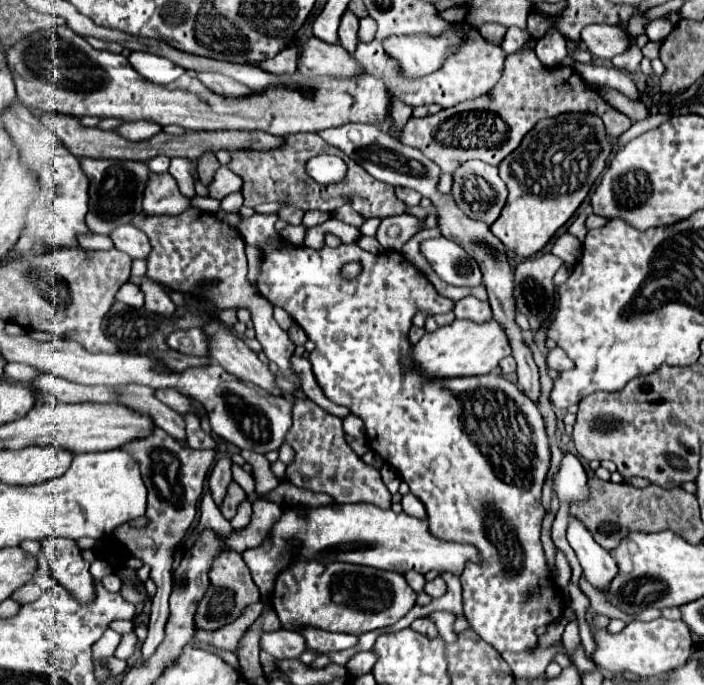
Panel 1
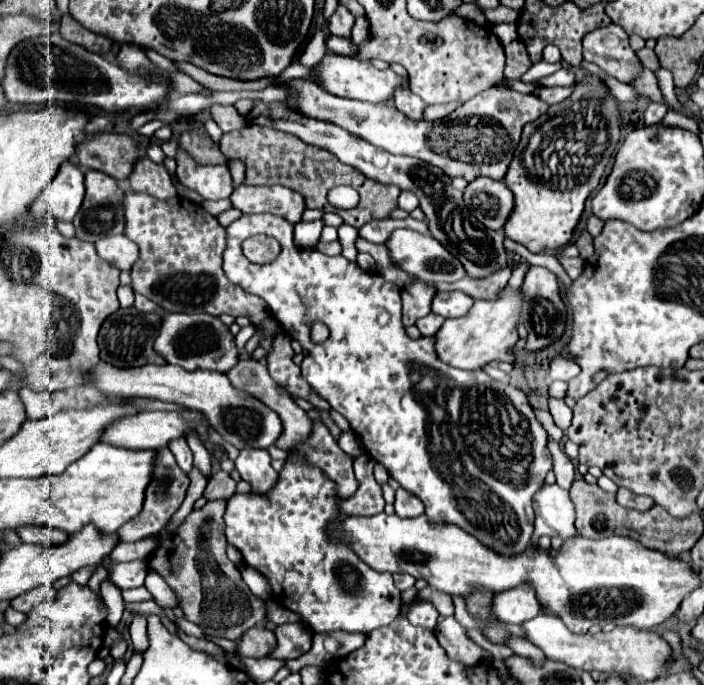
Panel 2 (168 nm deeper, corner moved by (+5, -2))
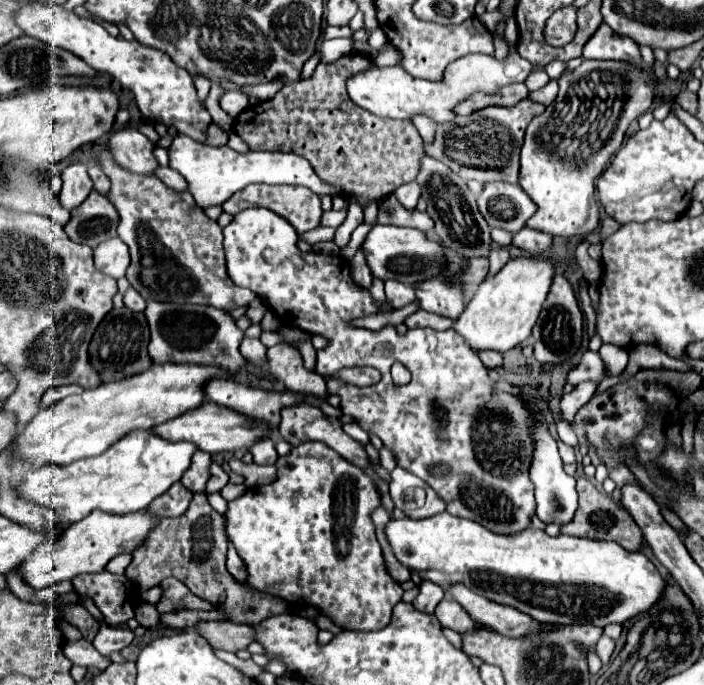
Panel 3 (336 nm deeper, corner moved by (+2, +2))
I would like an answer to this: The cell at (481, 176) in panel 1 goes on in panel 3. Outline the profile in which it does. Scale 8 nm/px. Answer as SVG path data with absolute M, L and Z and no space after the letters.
M490 182L484 186L478 208L492 228L504 228L512 234L520 232L528 218L536 212L536 204L518 184Z

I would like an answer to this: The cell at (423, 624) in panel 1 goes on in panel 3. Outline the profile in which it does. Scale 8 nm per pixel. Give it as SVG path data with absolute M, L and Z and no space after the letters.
M422 580L420 586L418 586L418 596L414 598L414 606L420 610L420 612L426 612L426 614L432 614L434 608L440 604L440 600L444 598L444 588L440 584L434 584L430 580Z

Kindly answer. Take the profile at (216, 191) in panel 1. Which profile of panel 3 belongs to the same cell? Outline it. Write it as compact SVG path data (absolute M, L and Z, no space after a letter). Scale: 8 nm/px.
M176 136L168 148L170 168L184 176L188 182L188 192L194 196L196 204L206 210L210 206L224 204L234 192L246 188L254 182L264 184L290 184L290 186L306 186L318 196L336 196L338 188L322 182L312 166L294 152L266 152L266 150L248 150L244 154L228 148L228 146L206 146L196 144L188 136Z

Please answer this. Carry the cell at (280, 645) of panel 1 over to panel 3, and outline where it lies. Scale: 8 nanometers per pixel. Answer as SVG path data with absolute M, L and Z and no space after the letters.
M198 622L192 626L198 636L204 636L212 648L236 652L242 648L248 648L248 644L254 640L252 628L246 624L234 624L234 622Z

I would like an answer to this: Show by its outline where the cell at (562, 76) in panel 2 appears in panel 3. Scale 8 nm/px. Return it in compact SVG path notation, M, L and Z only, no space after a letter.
M534 70L526 80L524 80L526 88L532 92L532 90L540 90L548 84L548 74L544 70Z

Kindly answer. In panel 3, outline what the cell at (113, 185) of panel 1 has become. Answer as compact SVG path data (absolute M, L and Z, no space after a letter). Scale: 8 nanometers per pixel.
M92 192L86 202L74 208L70 220L64 224L64 232L70 240L96 248L100 242L114 238L118 228L118 214L110 200L98 192Z

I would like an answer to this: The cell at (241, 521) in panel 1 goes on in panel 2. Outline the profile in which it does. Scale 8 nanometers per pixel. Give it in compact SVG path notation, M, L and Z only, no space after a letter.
M289 458L281 470L277 486L267 494L235 494L227 500L225 534L227 542L241 550L243 560L269 578L273 592L277 592L277 596L285 596L281 598L281 604L299 614L313 632L345 630L369 634L375 628L391 624L399 616L401 592L395 588L389 572L369 568L347 546L327 538L323 530L325 524L335 516L341 516L337 510L337 500L339 498L333 482L327 480L319 468L305 464L301 458Z

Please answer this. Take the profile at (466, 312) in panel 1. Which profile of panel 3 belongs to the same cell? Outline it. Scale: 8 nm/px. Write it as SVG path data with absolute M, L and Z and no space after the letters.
M422 280L422 284L412 284L420 308L446 316L456 322L466 306L466 294L460 288L450 288L440 280Z

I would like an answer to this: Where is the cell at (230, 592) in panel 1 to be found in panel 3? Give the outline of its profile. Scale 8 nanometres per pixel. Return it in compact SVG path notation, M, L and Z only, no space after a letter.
M196 494L182 516L164 518L148 536L146 544L132 552L132 562L126 568L126 578L134 582L140 592L158 586L168 576L184 582L198 598L218 604L220 610L224 610L236 624L258 624L268 616L290 612L290 604L286 604L286 600L268 594L258 596L258 592L250 592L246 584L236 582L228 574L224 518L208 504L204 494Z

